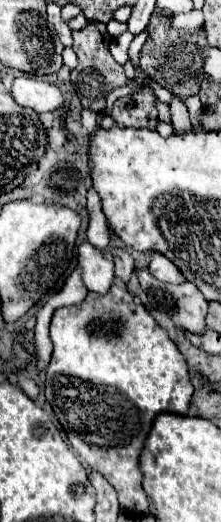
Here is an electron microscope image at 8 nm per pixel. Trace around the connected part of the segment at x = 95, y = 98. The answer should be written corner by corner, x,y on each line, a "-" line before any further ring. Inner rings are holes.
89,22
85,28
81,30
73,30
73,50
77,54
77,68
71,70
71,84
75,86
77,90
77,96
81,98
81,104
85,108
91,108
91,110
103,110
105,104
101,104
99,100
105,98
107,92
111,92
113,88
117,86
123,86
129,82
129,78
125,76
123,68
113,60
111,52
109,52
109,44
111,44
111,36
109,32
105,30
105,24
101,22

